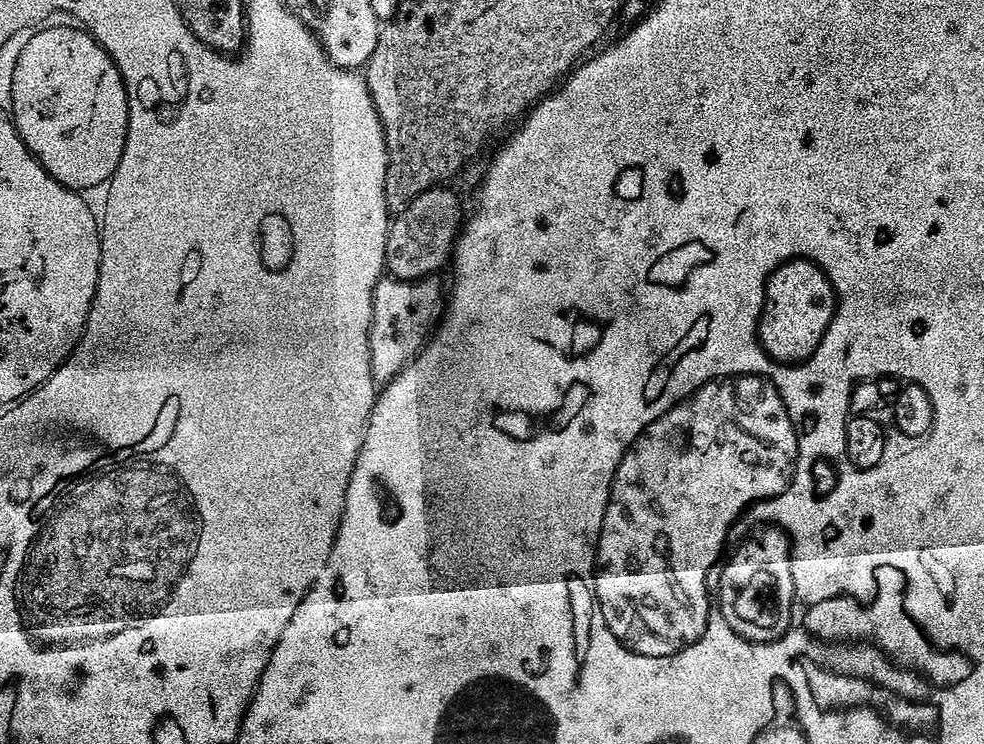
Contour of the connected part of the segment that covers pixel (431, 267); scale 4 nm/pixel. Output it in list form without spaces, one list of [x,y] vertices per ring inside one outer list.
[[[437,186],[418,194],[406,207],[399,209],[400,216],[391,221],[388,229],[387,269],[402,280],[421,280],[436,274],[440,267],[449,263],[460,229],[466,219],[466,208],[448,189]]]

